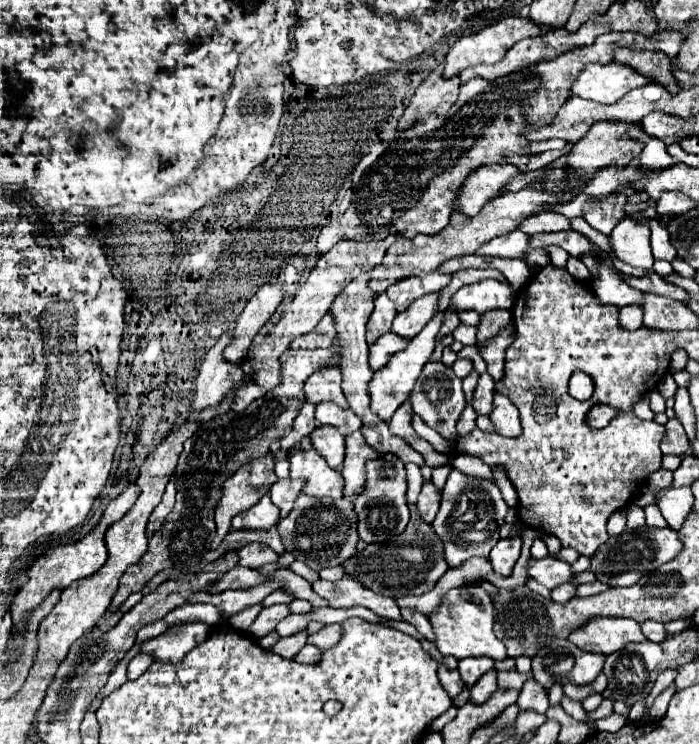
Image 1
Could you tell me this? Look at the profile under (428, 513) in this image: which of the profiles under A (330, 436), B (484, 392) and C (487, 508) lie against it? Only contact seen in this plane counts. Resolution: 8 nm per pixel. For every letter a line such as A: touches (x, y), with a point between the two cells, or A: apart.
A: apart
B: apart
C: touches (439, 507)

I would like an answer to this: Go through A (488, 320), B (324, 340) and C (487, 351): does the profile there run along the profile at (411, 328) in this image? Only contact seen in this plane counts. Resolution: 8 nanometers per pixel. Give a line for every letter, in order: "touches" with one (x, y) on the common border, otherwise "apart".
A: apart
B: apart
C: apart

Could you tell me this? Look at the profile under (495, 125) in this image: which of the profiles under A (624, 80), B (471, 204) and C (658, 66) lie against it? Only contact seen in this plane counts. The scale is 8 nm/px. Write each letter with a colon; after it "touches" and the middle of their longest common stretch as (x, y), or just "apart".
A: touches (583, 70)
B: touches (471, 173)
C: touches (640, 49)

